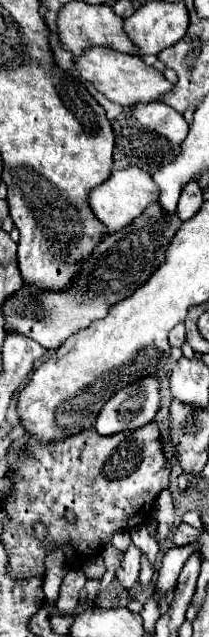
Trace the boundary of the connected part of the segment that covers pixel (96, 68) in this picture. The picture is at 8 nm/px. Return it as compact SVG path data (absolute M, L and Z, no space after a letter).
M91 48L87 50L83 56L77 58L77 70L81 74L83 80L91 82L99 92L103 92L111 102L121 104L123 108L131 110L137 104L147 104L147 102L155 102L161 100L167 92L173 90L173 84L153 66L147 66L139 56L131 54L121 54L115 52L111 48Z

